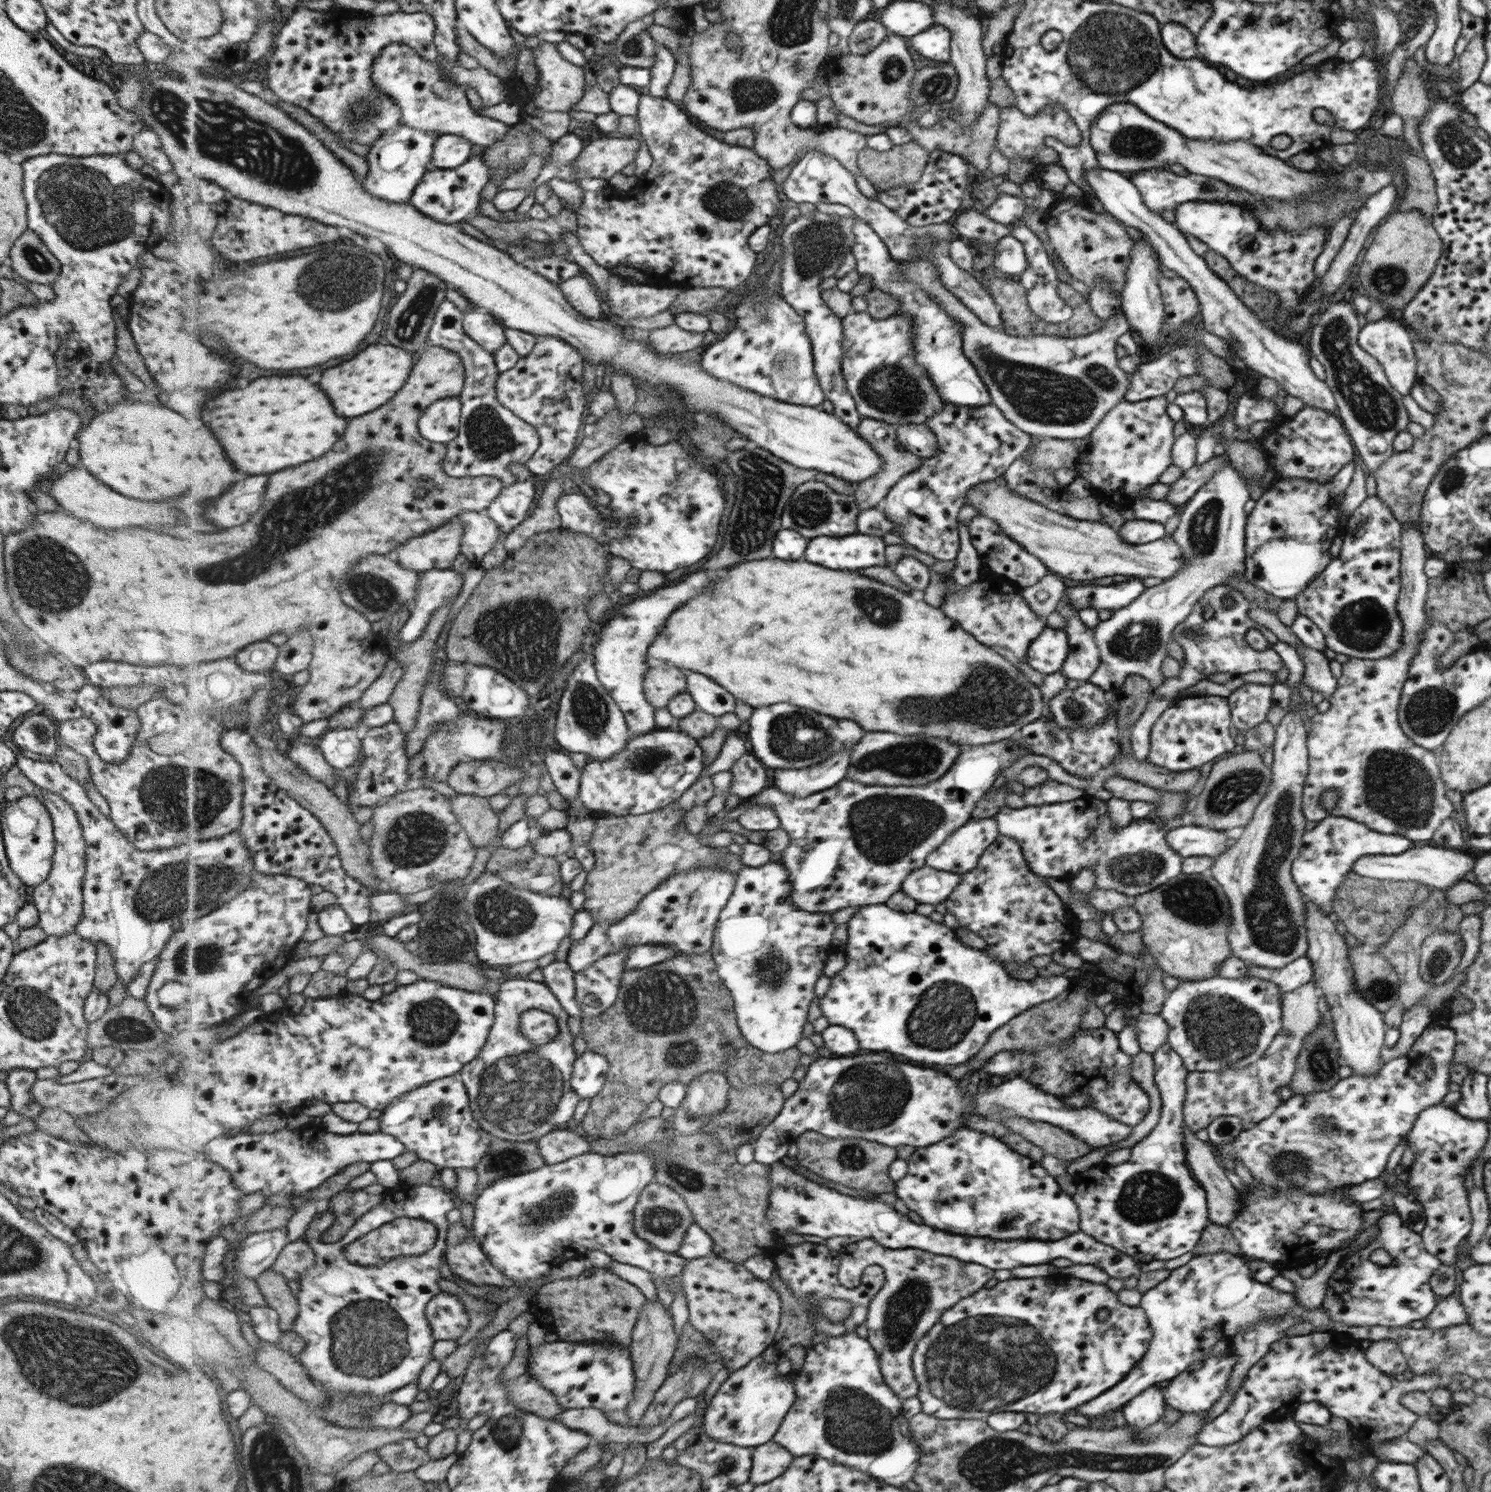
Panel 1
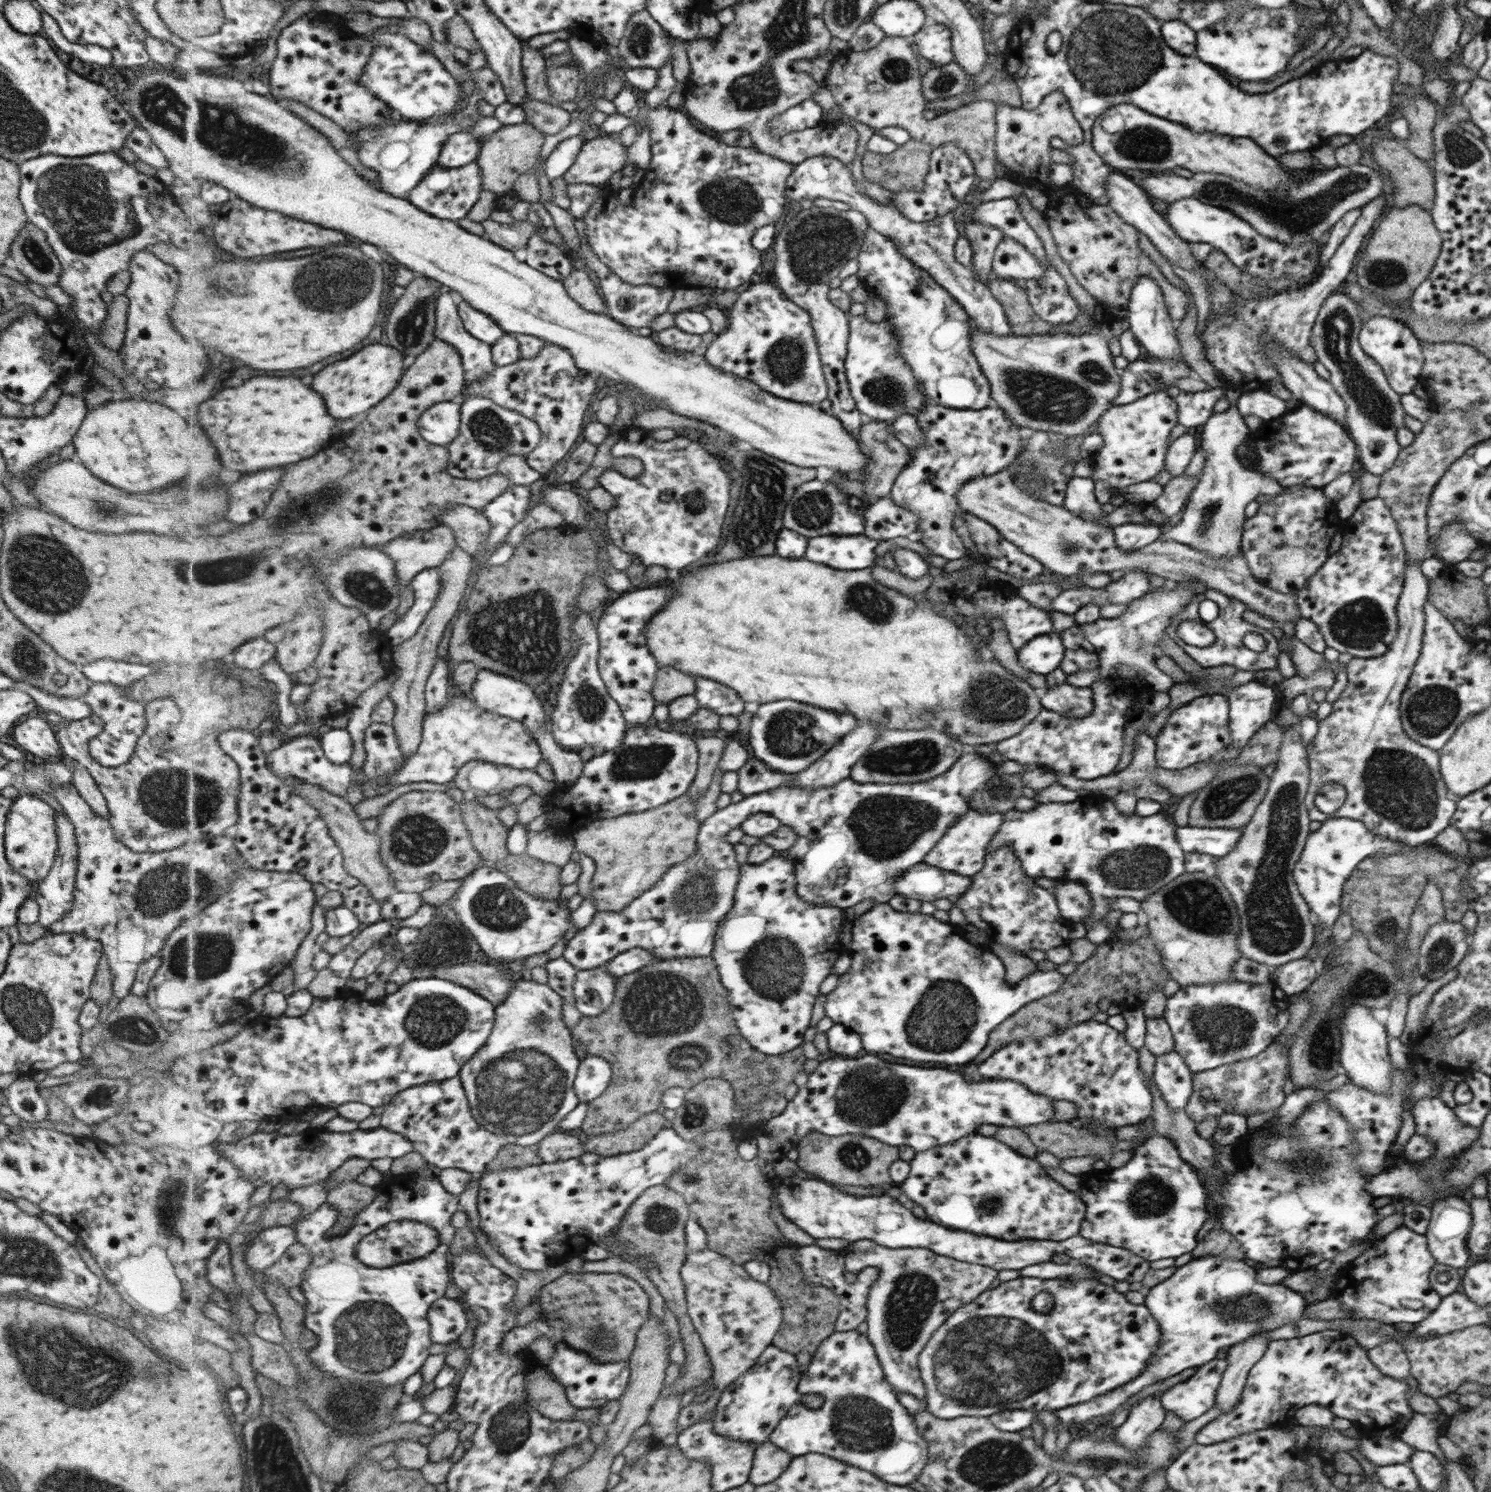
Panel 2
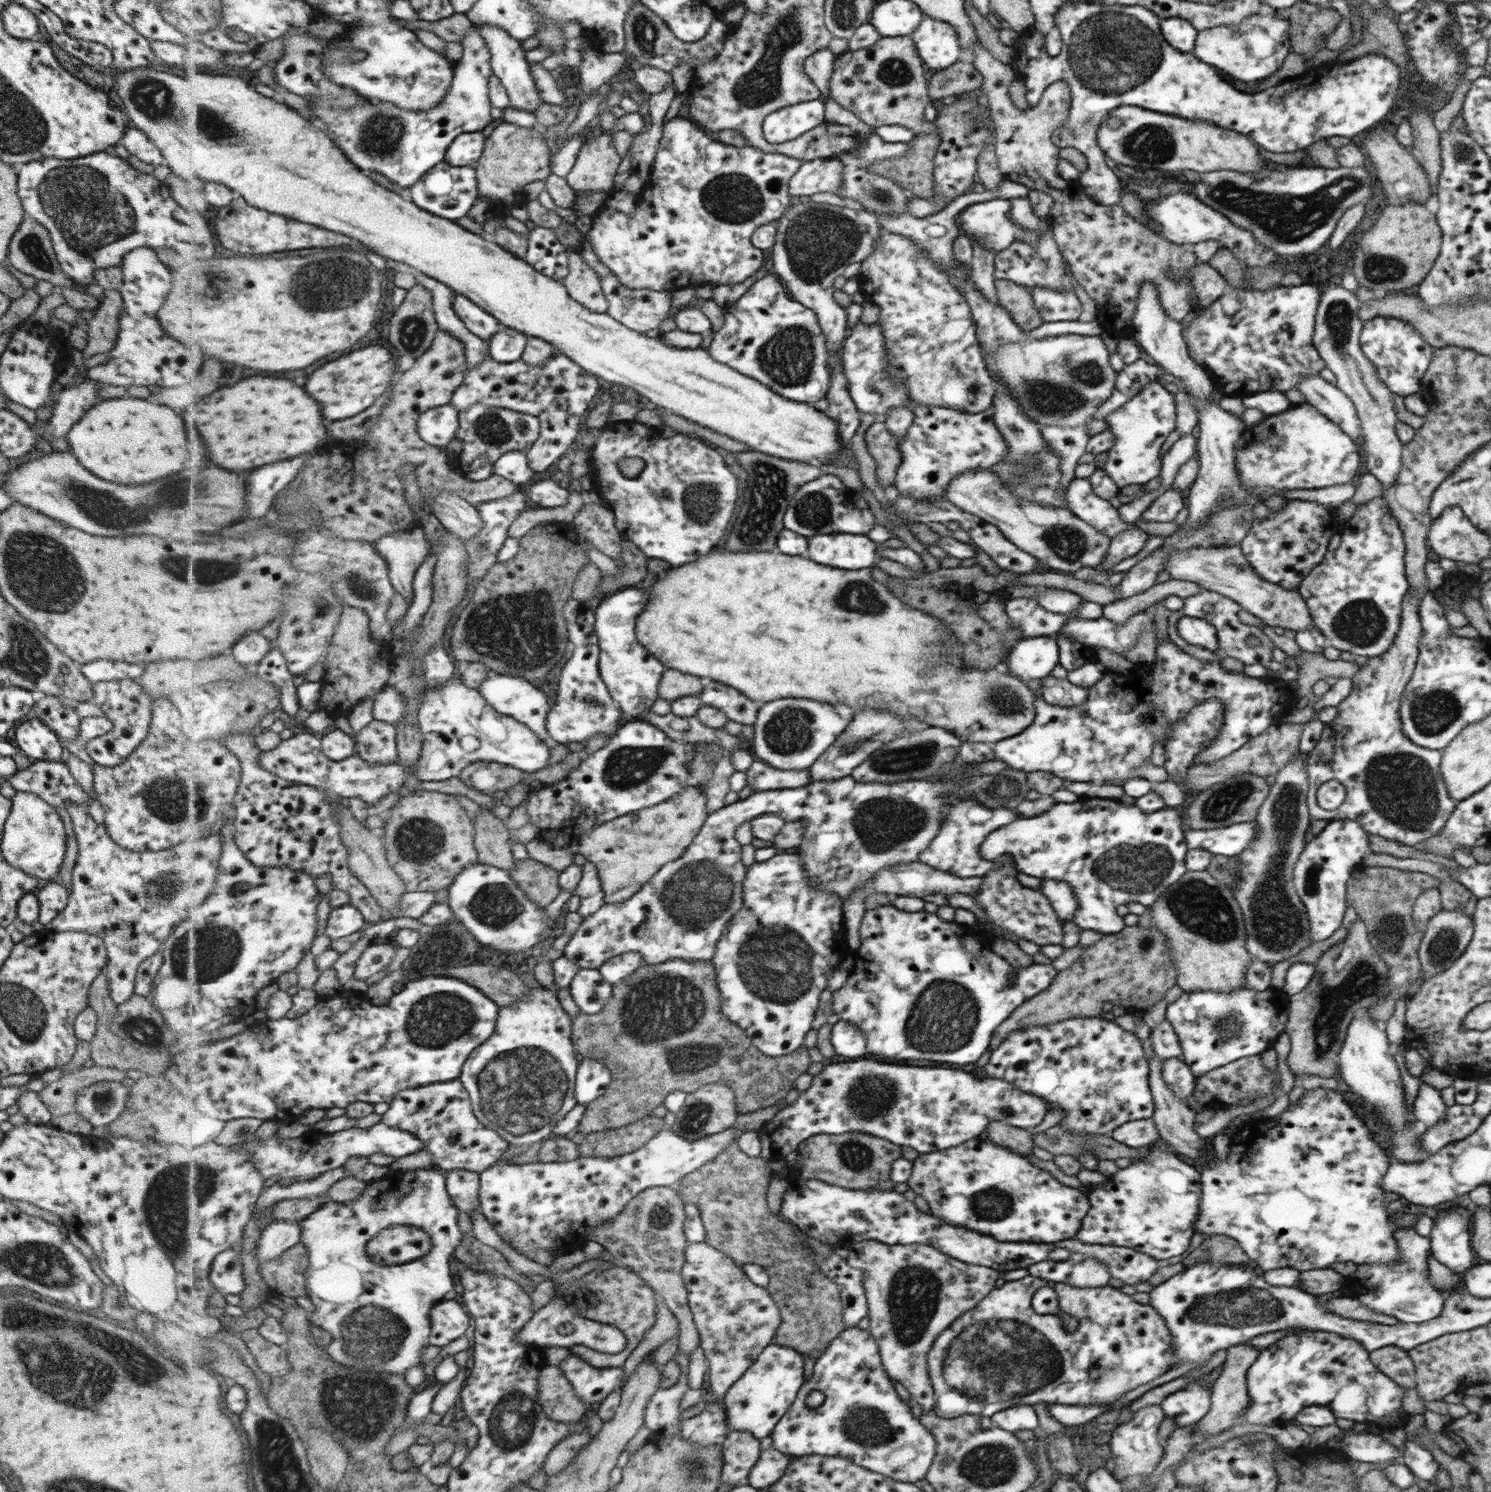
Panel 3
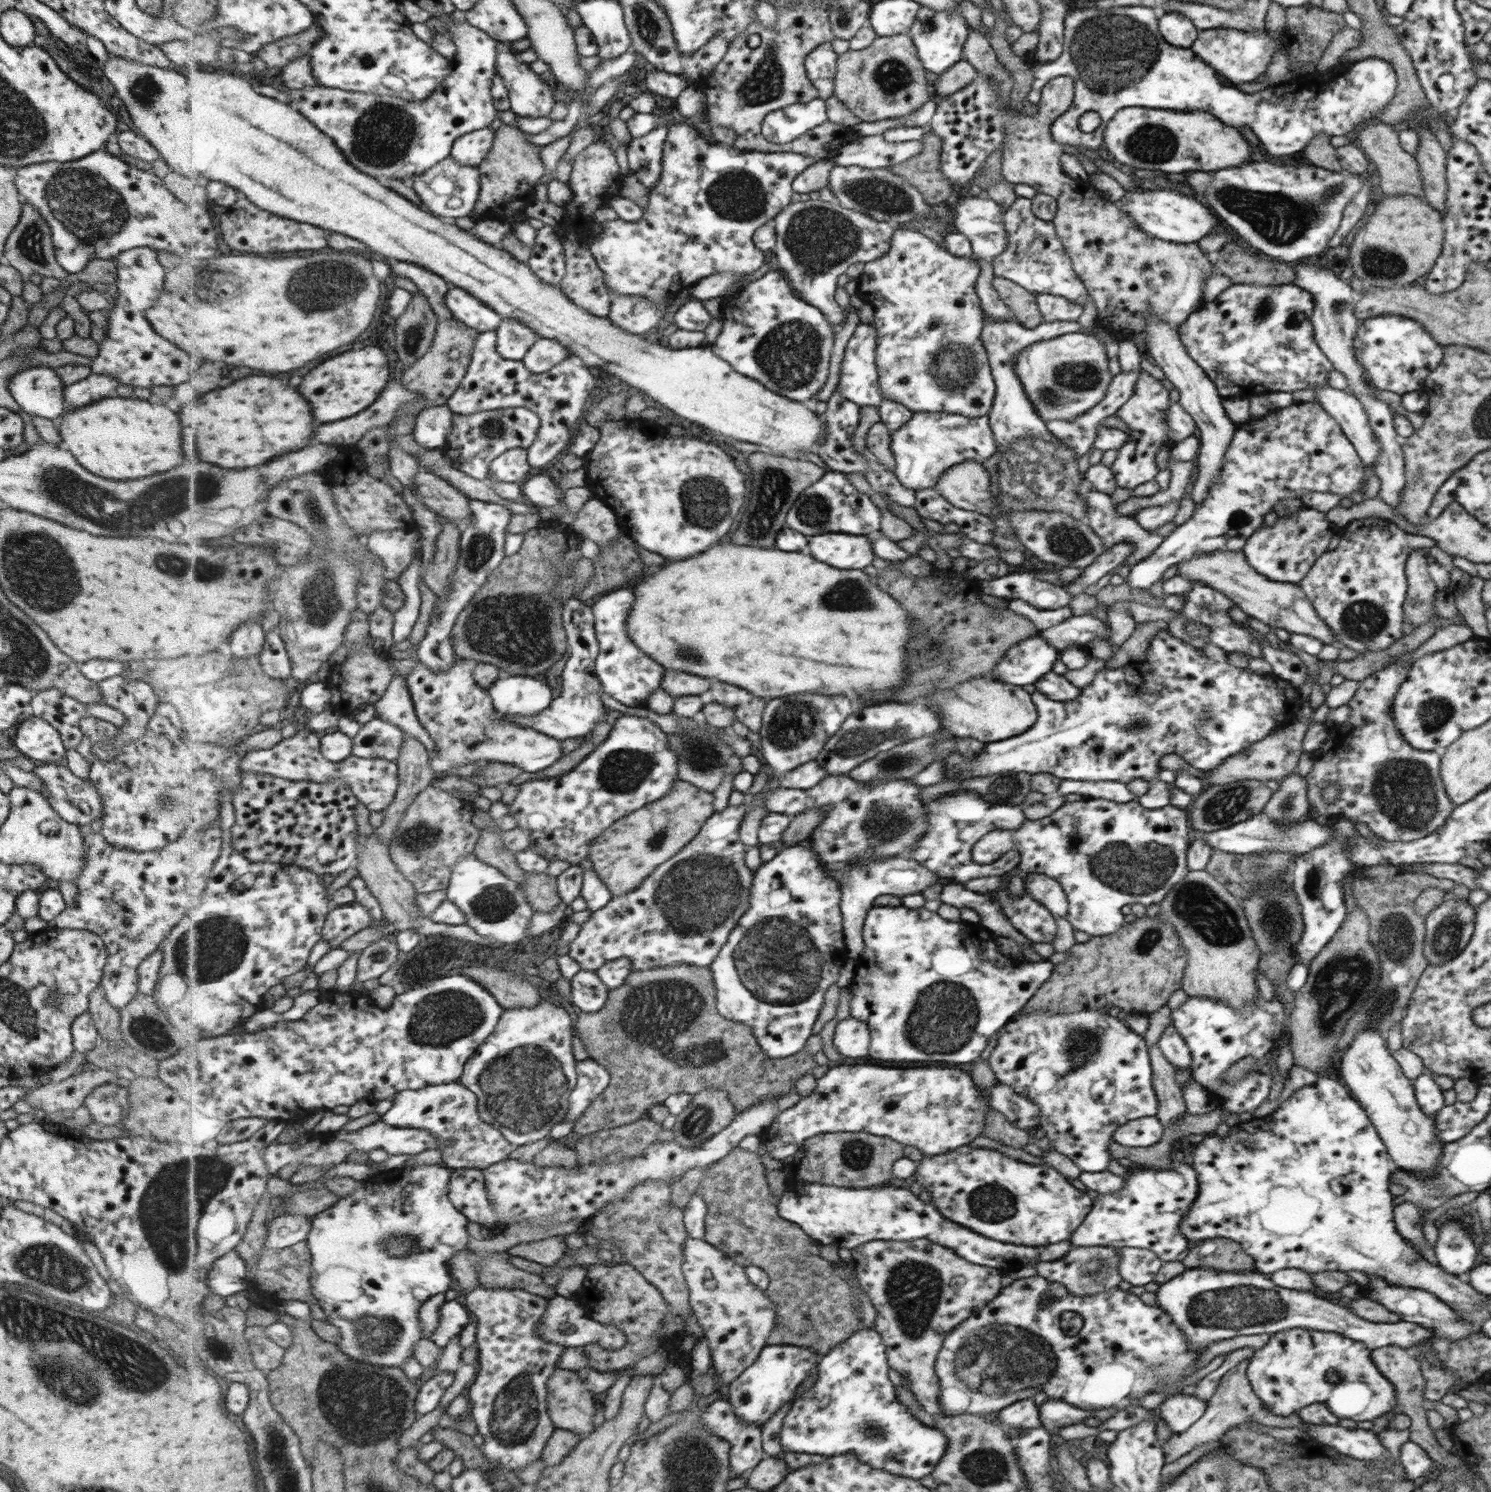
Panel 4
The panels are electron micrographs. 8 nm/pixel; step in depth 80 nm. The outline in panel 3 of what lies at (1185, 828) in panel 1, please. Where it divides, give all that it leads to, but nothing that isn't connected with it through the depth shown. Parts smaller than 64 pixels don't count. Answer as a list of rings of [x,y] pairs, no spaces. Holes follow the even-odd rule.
[[[1255,821],[1240,822],[1225,828],[1209,830],[1187,829],[1185,834],[1186,846],[1202,848],[1213,854],[1233,857],[1241,853],[1252,841],[1256,833]]]

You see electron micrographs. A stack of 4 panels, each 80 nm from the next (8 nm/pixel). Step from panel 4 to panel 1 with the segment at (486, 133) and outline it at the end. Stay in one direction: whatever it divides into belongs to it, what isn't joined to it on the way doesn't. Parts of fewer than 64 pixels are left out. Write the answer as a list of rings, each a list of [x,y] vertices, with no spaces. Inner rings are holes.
[[[441,135],[435,142],[435,154],[428,171],[434,169],[454,169],[469,162],[473,143],[463,136]]]

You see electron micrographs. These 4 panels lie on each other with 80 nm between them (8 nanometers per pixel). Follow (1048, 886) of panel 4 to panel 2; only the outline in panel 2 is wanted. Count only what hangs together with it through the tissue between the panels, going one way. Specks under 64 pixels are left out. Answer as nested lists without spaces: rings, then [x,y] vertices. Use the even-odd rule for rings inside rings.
[[[1055,880],[1055,888],[1051,896],[1058,905],[1063,918],[1069,921],[1081,923],[1088,914],[1090,914],[1091,898],[1089,898],[1088,890],[1085,885],[1077,881]]]

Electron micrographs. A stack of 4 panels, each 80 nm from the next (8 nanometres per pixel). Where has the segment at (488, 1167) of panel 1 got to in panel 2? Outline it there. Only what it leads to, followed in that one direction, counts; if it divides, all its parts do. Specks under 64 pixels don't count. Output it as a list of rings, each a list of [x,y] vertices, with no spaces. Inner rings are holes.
[[[508,1142],[500,1153],[495,1157],[491,1164],[485,1166],[483,1175],[489,1172],[499,1172],[511,1168],[523,1168],[544,1163],[543,1157],[539,1152],[539,1145],[518,1146]]]

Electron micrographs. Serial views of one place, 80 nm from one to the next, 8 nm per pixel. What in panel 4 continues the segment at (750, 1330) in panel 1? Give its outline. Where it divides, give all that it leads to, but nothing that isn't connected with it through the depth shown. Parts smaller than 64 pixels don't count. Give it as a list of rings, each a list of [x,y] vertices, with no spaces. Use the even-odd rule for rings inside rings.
[[[689,1237],[685,1242],[685,1255],[686,1260],[682,1266],[682,1271],[686,1275],[686,1281],[690,1287],[690,1305],[698,1324],[704,1331],[703,1337],[708,1340],[711,1365],[714,1368],[715,1375],[719,1377],[721,1385],[725,1385],[725,1383],[731,1385],[745,1370],[755,1364],[762,1350],[768,1345],[771,1333],[774,1332],[778,1320],[777,1307],[770,1295],[761,1290],[748,1277],[746,1267],[729,1258],[726,1251],[712,1246],[704,1239]]]

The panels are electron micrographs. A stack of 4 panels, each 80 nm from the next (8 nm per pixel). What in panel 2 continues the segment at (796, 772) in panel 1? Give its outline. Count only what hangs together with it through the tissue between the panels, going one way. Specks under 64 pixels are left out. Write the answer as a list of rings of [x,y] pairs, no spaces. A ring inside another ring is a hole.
[[[863,720],[839,744],[833,746],[823,759],[802,773],[792,773],[792,786],[799,788],[825,788],[835,786],[851,776],[851,766],[863,756],[874,738],[885,726],[871,726]]]

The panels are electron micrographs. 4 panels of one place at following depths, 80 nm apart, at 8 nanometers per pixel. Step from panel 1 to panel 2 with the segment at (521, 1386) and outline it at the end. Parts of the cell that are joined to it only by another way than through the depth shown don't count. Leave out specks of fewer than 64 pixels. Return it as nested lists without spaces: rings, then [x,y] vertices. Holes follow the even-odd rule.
[[[543,1366],[526,1376],[528,1400],[533,1408],[555,1421],[573,1420],[579,1408],[567,1396],[567,1387]]]

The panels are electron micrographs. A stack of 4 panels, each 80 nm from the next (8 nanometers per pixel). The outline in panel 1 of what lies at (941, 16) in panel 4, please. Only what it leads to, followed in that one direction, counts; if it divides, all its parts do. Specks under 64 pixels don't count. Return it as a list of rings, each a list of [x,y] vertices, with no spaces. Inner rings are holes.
[[[931,25],[927,30],[908,37],[911,48],[921,56],[935,62],[947,63],[949,54],[949,30],[941,25]]]

